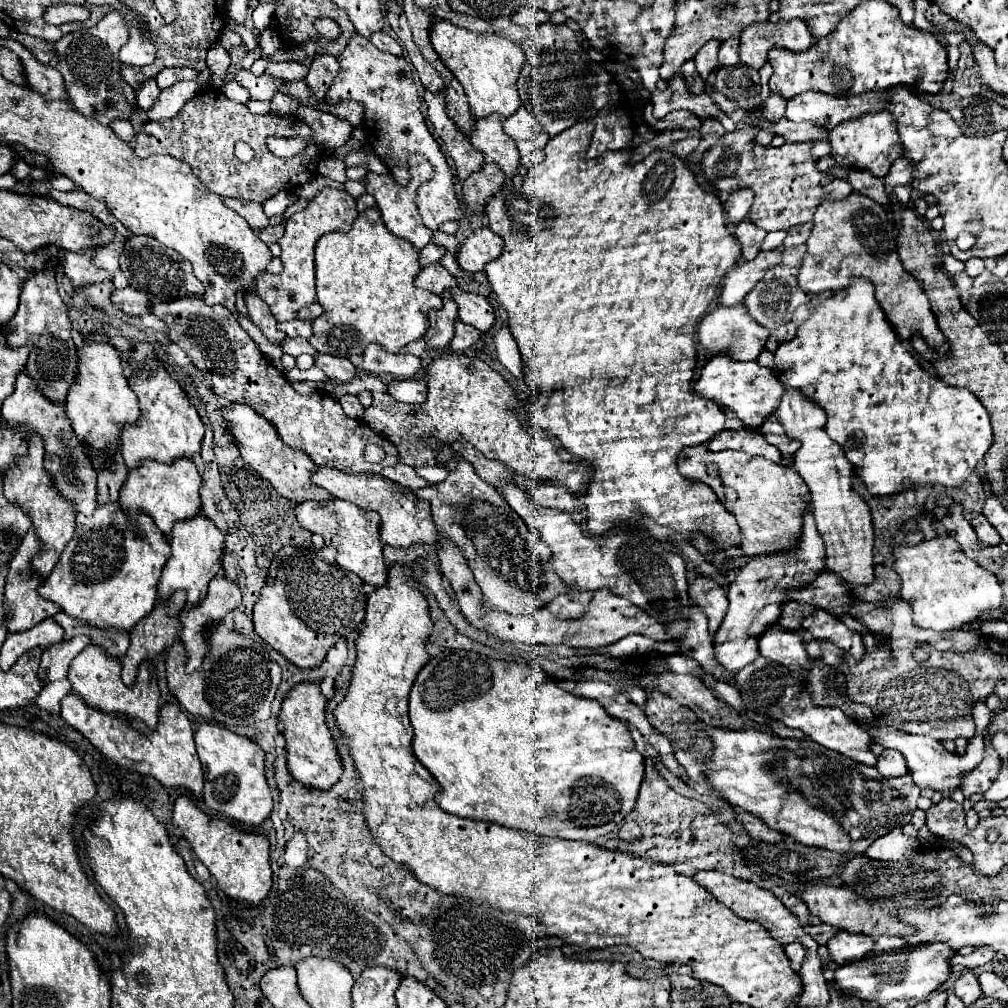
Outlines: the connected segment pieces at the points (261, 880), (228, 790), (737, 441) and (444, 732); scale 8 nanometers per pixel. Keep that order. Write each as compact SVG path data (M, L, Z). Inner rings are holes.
M186 795L174 801L174 823L182 829L182 835L190 841L196 857L208 867L218 887L232 899L242 899L250 905L258 905L272 887L270 869L270 841L266 835L238 831L226 819L214 819L202 813Z
M202 723L194 733L196 751L204 767L204 803L244 825L260 825L272 811L272 795L264 775L264 751L248 737L220 725Z
M738 429L738 431L722 431L712 437L708 443L710 451L724 451L724 449L736 449L736 451L746 451L750 455L760 455L766 457L774 463L784 463L780 451L770 445L764 435L758 429Z
M450 649L432 657L420 669L420 673L416 675L416 681L414 681L414 685L418 685L418 681L422 681L422 705L426 705L426 709L434 709L434 713L422 713L422 717L418 717L418 721L410 721L410 725L414 729L414 739L412 739L414 755L440 783L440 793L436 795L436 803L446 813L452 813L458 817L468 817L468 819L478 819L478 821L490 821L490 823L504 825L508 829L536 833L542 837L558 837L558 839L594 843L598 837L608 835L634 809L638 793L640 793L640 783L644 779L644 757L636 751L630 731L626 729L626 723L610 717L602 709L602 705L598 705L598 701L576 697L576 695L560 689L555 679L547 675L540 666L520 664L518 669L518 663L514 663L514 661L500 661L500 659L490 659L480 653L472 653L472 651L450 651ZM506 715L514 715L514 729L510 729L510 725L502 725L502 721L506 721ZM588 777L594 779L594 787L580 787L580 781L588 779Z

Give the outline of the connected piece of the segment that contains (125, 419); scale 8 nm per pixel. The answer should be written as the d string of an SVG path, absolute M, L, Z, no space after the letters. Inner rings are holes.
M102 329L82 337L82 347L78 347L76 381L68 389L64 407L80 441L88 441L96 449L110 445L110 453L118 453L122 425L136 423L140 417L136 393L126 385L126 377L122 373L120 355Z

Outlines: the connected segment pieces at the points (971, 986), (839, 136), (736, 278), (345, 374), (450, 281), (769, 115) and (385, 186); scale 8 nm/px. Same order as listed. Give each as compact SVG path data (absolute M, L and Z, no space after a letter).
M964 971L962 977L954 983L954 993L956 993L966 1005L970 1005L970 1003L976 1001L978 997L982 997L982 991L980 991L980 985L978 985L976 975L972 975L970 971Z
M870 113L870 117L860 117L858 121L846 121L832 129L828 135L832 145L832 157L836 159L834 167L842 169L862 169L870 171L876 177L884 177L890 165L902 157L902 145L898 145L898 129L890 121L890 113Z
M760 251L754 261L744 261L732 267L722 279L720 305L732 307L736 303L742 303L744 297L750 293L750 289L764 277L764 273L776 267L780 261L782 255L778 251Z
M316 355L316 367L320 367L330 379L336 381L350 381L356 377L356 367L350 363L350 359L330 357L330 355Z
M438 263L438 265L430 265L426 269L422 269L414 281L420 289L442 295L446 289L454 289L456 287L456 279Z
M772 93L768 97L768 101L762 105L762 115L770 123L780 121L784 117L784 113L786 113L786 99L784 97L778 97L776 93Z
M368 173L366 179L368 179L366 193L376 197L386 229L392 235L412 243L418 251L424 245L428 245L432 239L432 231L426 225L422 225L420 213L416 211L414 205L414 189L400 187L392 179L392 175Z

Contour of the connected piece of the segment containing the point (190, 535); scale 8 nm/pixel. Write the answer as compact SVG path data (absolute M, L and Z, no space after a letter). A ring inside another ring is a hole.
M196 515L192 519L184 519L184 521L174 523L174 527L170 531L170 545L172 545L172 555L166 561L166 565L162 569L160 583L158 583L160 601L166 601L166 597L178 589L184 589L184 591L188 591L186 605L194 607L206 597L208 583L222 567L224 537L222 537L220 529L208 517Z

